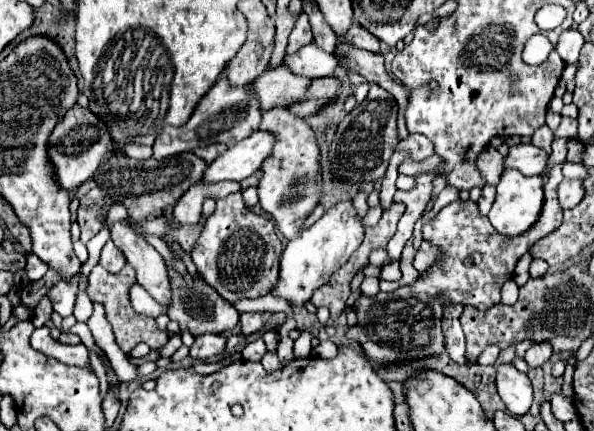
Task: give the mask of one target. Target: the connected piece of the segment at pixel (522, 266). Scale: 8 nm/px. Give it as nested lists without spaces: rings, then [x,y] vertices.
[[[524,255],[524,257],[516,263],[514,281],[516,281],[518,285],[524,285],[524,283],[530,279],[530,275],[528,275],[528,267],[530,267],[530,263],[532,263],[532,255]]]

